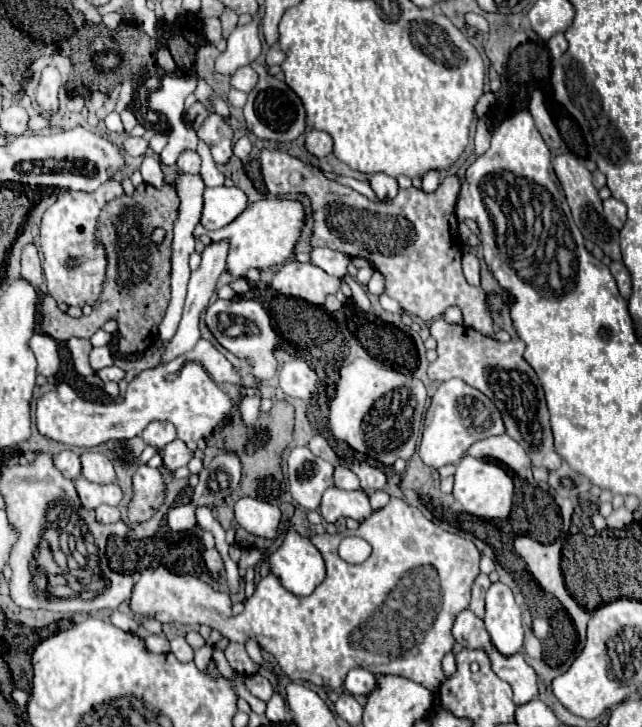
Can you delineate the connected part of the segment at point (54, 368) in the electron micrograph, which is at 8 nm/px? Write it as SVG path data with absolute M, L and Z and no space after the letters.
M34 334L30 340L30 348L38 358L38 374L52 376L58 372L60 358L58 358L58 342L44 334Z

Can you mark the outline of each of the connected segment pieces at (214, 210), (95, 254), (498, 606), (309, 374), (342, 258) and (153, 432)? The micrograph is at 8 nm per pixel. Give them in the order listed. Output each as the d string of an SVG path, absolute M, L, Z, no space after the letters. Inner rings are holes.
M236 186L206 188L204 190L204 210L202 210L200 222L208 230L220 230L226 224L230 224L236 216L240 216L246 206L248 206L248 198Z
M108 180L98 188L96 192L66 192L62 194L42 216L40 224L40 250L42 250L42 268L44 268L44 258L46 258L46 286L50 296L56 302L64 302L68 306L94 306L96 300L102 294L102 284L104 284L104 252L102 248L94 242L94 230L96 230L96 220L100 210L104 208L106 202L122 198L124 190L118 180ZM70 256L80 256L82 264L74 268L66 268L66 258Z
M494 582L486 592L484 624L494 640L494 646L502 654L514 654L522 650L524 630L520 606L514 602L512 590L502 582Z
M294 358L290 362L286 362L280 368L280 388L286 396L290 398L302 398L308 400L312 396L312 392L316 390L316 382L318 376L316 372L300 358Z
M314 248L312 250L312 264L316 264L318 268L322 268L324 272L328 272L330 276L346 276L346 268L350 262L350 256L344 252L336 252L330 248Z
M150 422L142 432L142 438L146 444L154 448L164 448L176 438L176 430L174 430L174 424L170 422Z

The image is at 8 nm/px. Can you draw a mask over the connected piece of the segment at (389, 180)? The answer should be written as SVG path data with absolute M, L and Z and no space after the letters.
M378 172L378 174L374 174L374 176L370 178L370 186L372 186L372 190L374 190L380 198L394 198L394 196L398 194L398 182L396 182L396 178L386 176L386 174L382 174L382 172Z

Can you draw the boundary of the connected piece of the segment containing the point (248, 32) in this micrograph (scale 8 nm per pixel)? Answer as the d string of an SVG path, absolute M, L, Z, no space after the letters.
M260 14L248 26L236 26L228 36L228 48L216 58L216 72L232 76L240 66L252 64L260 52L262 44L258 38Z

